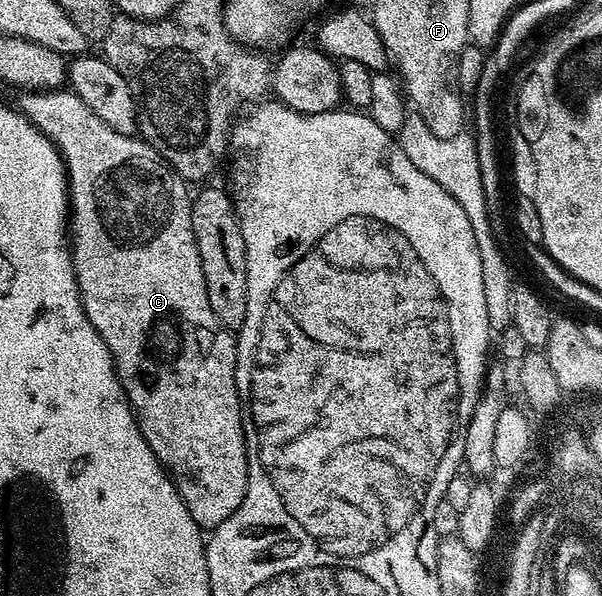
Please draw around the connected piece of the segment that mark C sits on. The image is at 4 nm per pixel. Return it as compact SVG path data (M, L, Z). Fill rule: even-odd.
M71 89L58 91L29 91L19 96L18 110L27 117L39 131L52 142L64 159L64 168L68 170L68 194L70 196L70 246L72 264L76 267L76 280L80 290L80 300L84 306L86 317L90 321L110 349L112 360L116 366L116 376L120 379L122 389L126 393L132 412L136 415L136 424L140 427L142 437L146 437L146 445L158 457L164 470L178 489L186 509L190 509L190 517L201 529L214 529L242 505L242 497L246 497L248 488L248 456L250 444L244 435L244 417L240 410L240 395L236 392L236 340L237 336L229 328L222 326L218 317L214 317L214 309L210 309L210 297L206 293L206 277L202 273L202 257L198 253L198 245L194 237L192 224L193 196L188 195L189 184L177 171L165 161L153 147L136 135L114 133L106 121L98 121L98 117Z

